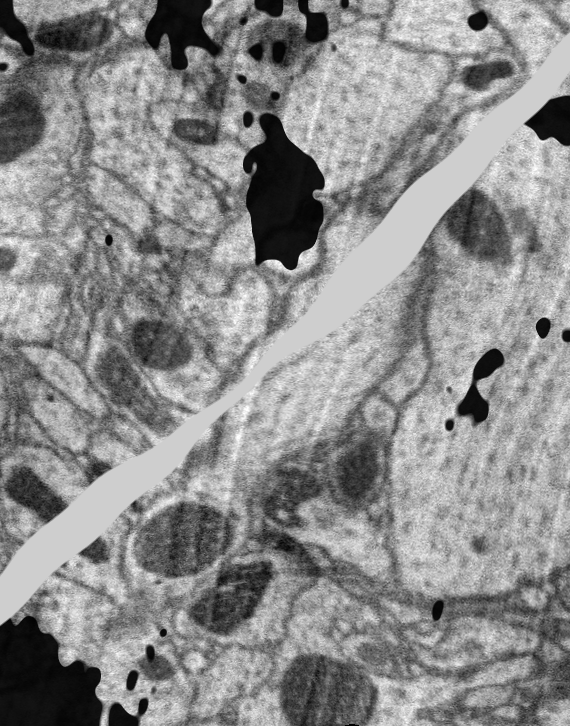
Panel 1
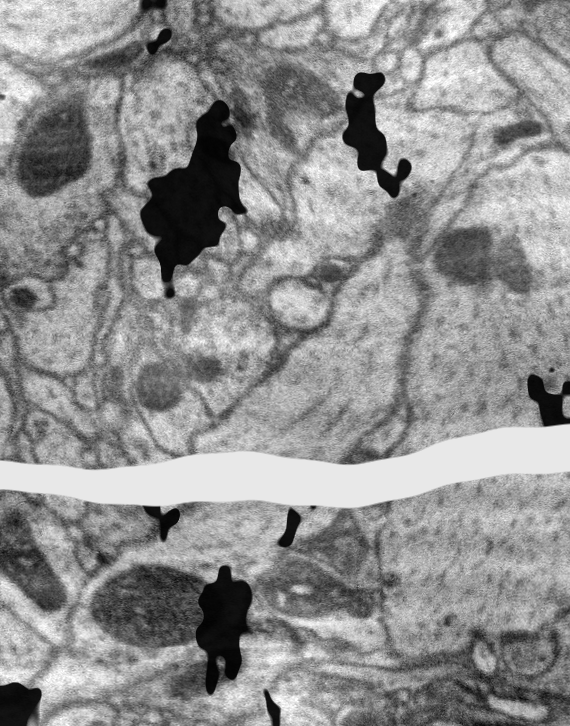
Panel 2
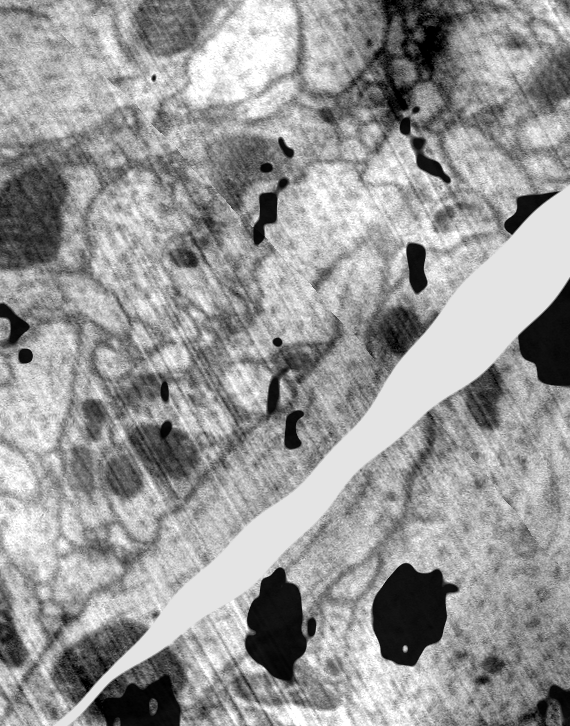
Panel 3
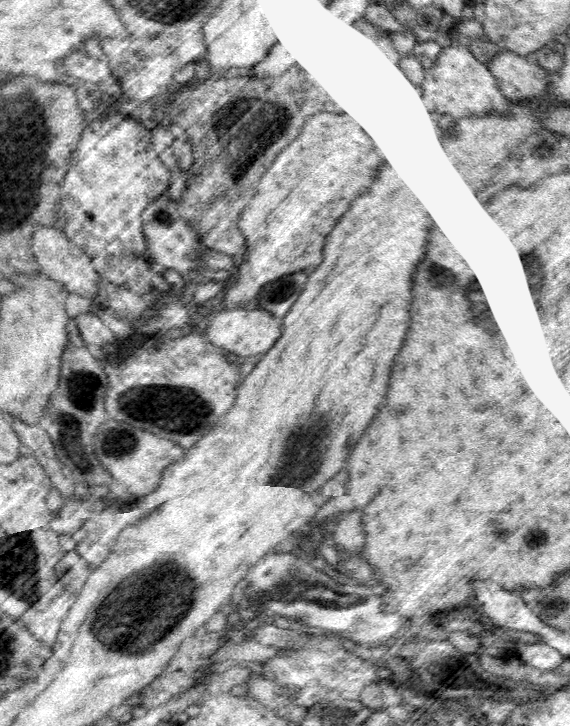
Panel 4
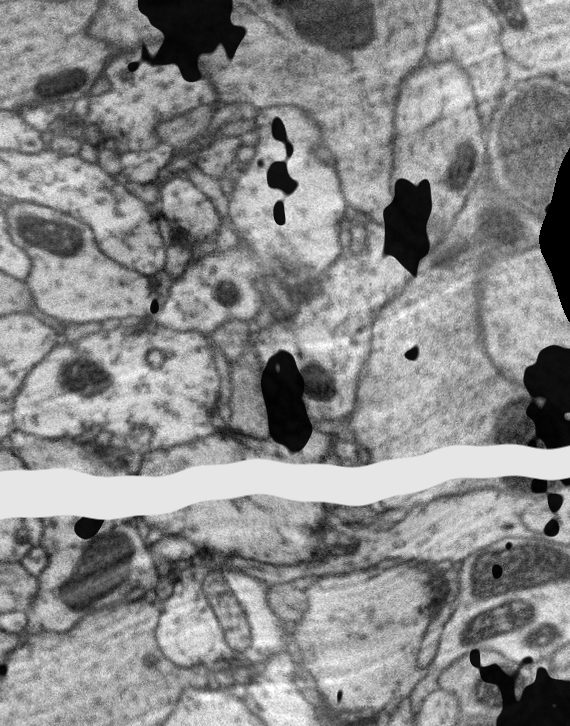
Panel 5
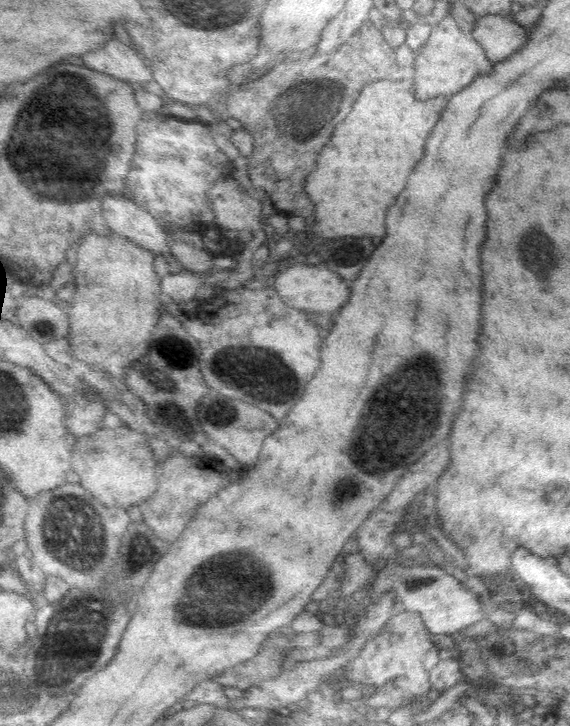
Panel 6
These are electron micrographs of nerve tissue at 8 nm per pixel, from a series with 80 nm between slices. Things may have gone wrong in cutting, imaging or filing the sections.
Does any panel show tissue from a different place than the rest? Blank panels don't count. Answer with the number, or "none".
5

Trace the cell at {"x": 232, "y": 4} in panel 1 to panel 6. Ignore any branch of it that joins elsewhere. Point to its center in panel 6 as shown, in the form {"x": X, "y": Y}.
{"x": 345, "y": 24}

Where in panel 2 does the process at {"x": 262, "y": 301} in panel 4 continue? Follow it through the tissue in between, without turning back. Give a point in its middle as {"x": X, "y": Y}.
{"x": 329, "y": 276}

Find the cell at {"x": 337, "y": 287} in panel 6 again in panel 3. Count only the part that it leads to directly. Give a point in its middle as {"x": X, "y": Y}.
{"x": 253, "y": 388}

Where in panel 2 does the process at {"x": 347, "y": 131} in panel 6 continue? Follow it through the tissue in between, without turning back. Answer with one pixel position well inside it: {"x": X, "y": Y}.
{"x": 353, "y": 184}

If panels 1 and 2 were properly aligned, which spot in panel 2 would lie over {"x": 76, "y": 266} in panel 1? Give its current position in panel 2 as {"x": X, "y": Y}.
{"x": 98, "y": 306}

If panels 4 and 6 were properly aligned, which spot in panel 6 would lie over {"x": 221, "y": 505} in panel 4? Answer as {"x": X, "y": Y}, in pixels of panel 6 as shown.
{"x": 291, "y": 490}

